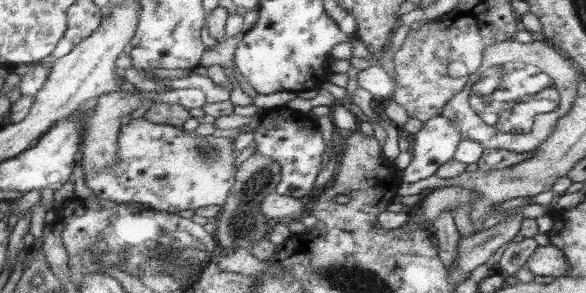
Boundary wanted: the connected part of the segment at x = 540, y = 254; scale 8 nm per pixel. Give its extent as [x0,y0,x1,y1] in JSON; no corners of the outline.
[526,243,569,277]

